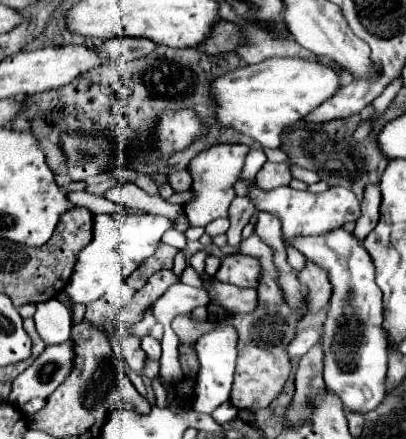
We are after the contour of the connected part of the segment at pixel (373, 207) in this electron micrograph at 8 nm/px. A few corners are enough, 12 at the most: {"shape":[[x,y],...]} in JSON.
{"shape":[[379,185],[365,189],[355,237],[365,239],[379,221]]}

